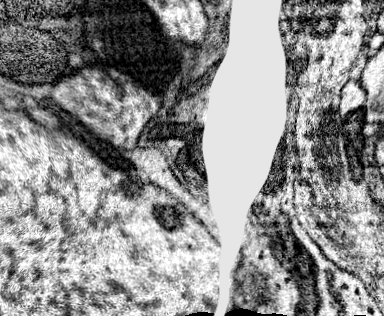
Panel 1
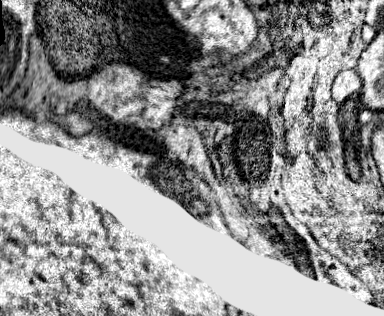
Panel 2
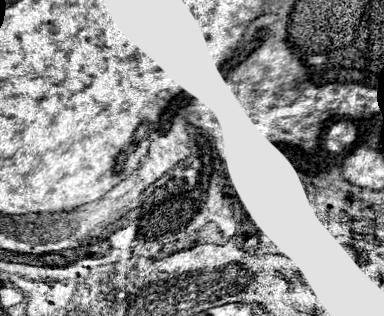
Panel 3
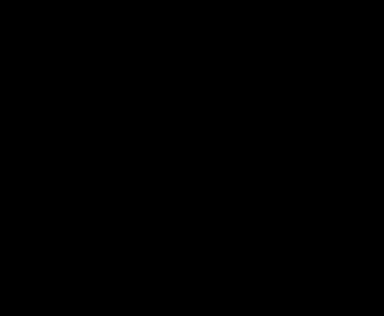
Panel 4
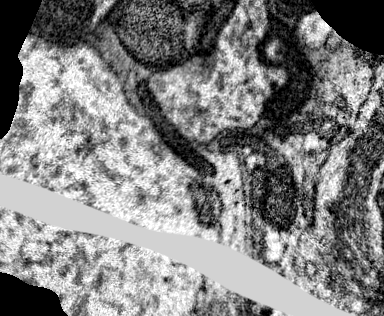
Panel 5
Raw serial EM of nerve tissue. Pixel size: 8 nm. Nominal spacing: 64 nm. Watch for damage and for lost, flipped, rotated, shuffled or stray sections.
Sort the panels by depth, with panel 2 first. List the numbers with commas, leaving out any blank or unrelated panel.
2, 1, 3, 5

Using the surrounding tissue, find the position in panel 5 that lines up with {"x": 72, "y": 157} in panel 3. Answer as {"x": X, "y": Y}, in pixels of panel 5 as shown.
{"x": 160, "y": 277}

